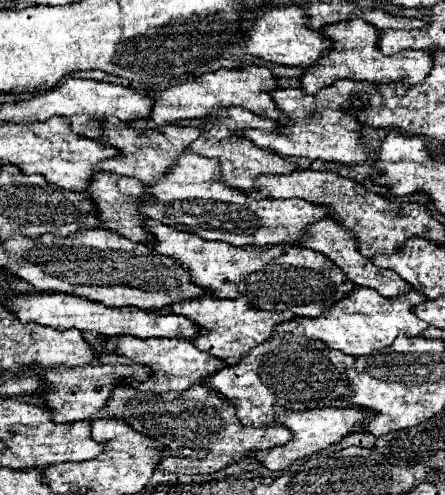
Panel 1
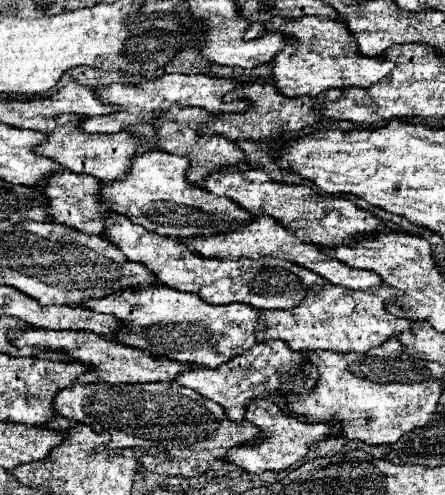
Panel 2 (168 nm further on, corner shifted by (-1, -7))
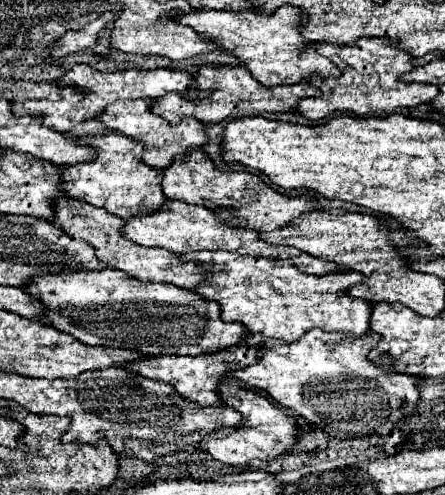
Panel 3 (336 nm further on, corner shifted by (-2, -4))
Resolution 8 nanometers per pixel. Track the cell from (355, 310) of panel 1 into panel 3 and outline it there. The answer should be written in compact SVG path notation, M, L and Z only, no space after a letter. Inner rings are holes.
M214 251L192 253L184 259L196 259L206 265L204 281L196 293L220 303L222 317L244 323L252 335L260 333L272 339L298 341L310 329L342 331L348 335L364 335L370 331L370 303L348 295L348 289L358 283L356 279L364 279L362 273L344 271L318 277L298 271L294 265Z

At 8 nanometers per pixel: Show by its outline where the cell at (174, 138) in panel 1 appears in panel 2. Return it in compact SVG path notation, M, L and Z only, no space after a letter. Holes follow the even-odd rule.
M62 114L55 117L57 128L47 134L47 140L43 140L35 152L39 156L51 158L57 164L61 164L63 168L77 172L77 174L89 174L95 176L103 182L111 182L119 176L125 176L129 166L131 166L131 158L137 156L141 140L137 136L131 136L127 132L117 132L117 134L87 134L79 128L79 124L74 123L74 114Z

